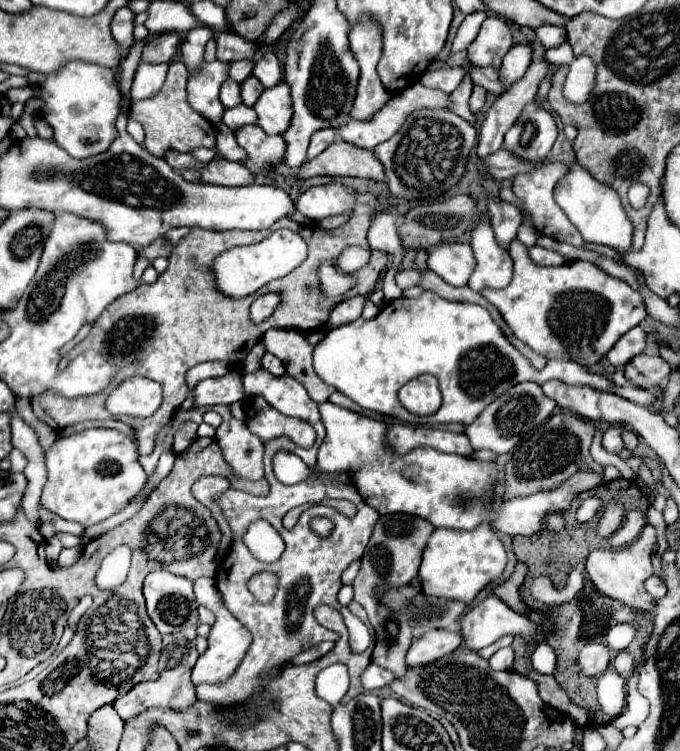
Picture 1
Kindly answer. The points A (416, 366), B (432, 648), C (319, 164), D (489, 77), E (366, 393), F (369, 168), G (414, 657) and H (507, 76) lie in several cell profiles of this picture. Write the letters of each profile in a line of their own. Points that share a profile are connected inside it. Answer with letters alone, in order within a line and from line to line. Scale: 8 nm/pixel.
A E
B G
C F
D
H

